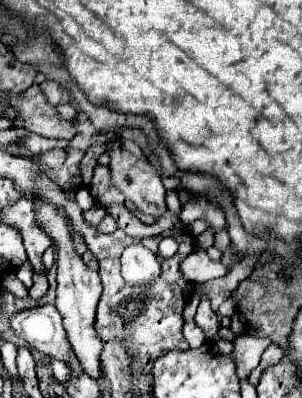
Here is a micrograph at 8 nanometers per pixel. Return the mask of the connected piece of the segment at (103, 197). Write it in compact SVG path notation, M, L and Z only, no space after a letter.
M96 165L94 179L92 179L92 185L90 185L90 193L96 199L96 203L100 203L102 207L108 207L112 203L120 203L120 205L126 205L132 213L136 211L136 207L124 195L108 193L108 191L110 191L110 169L102 167L102 165Z

